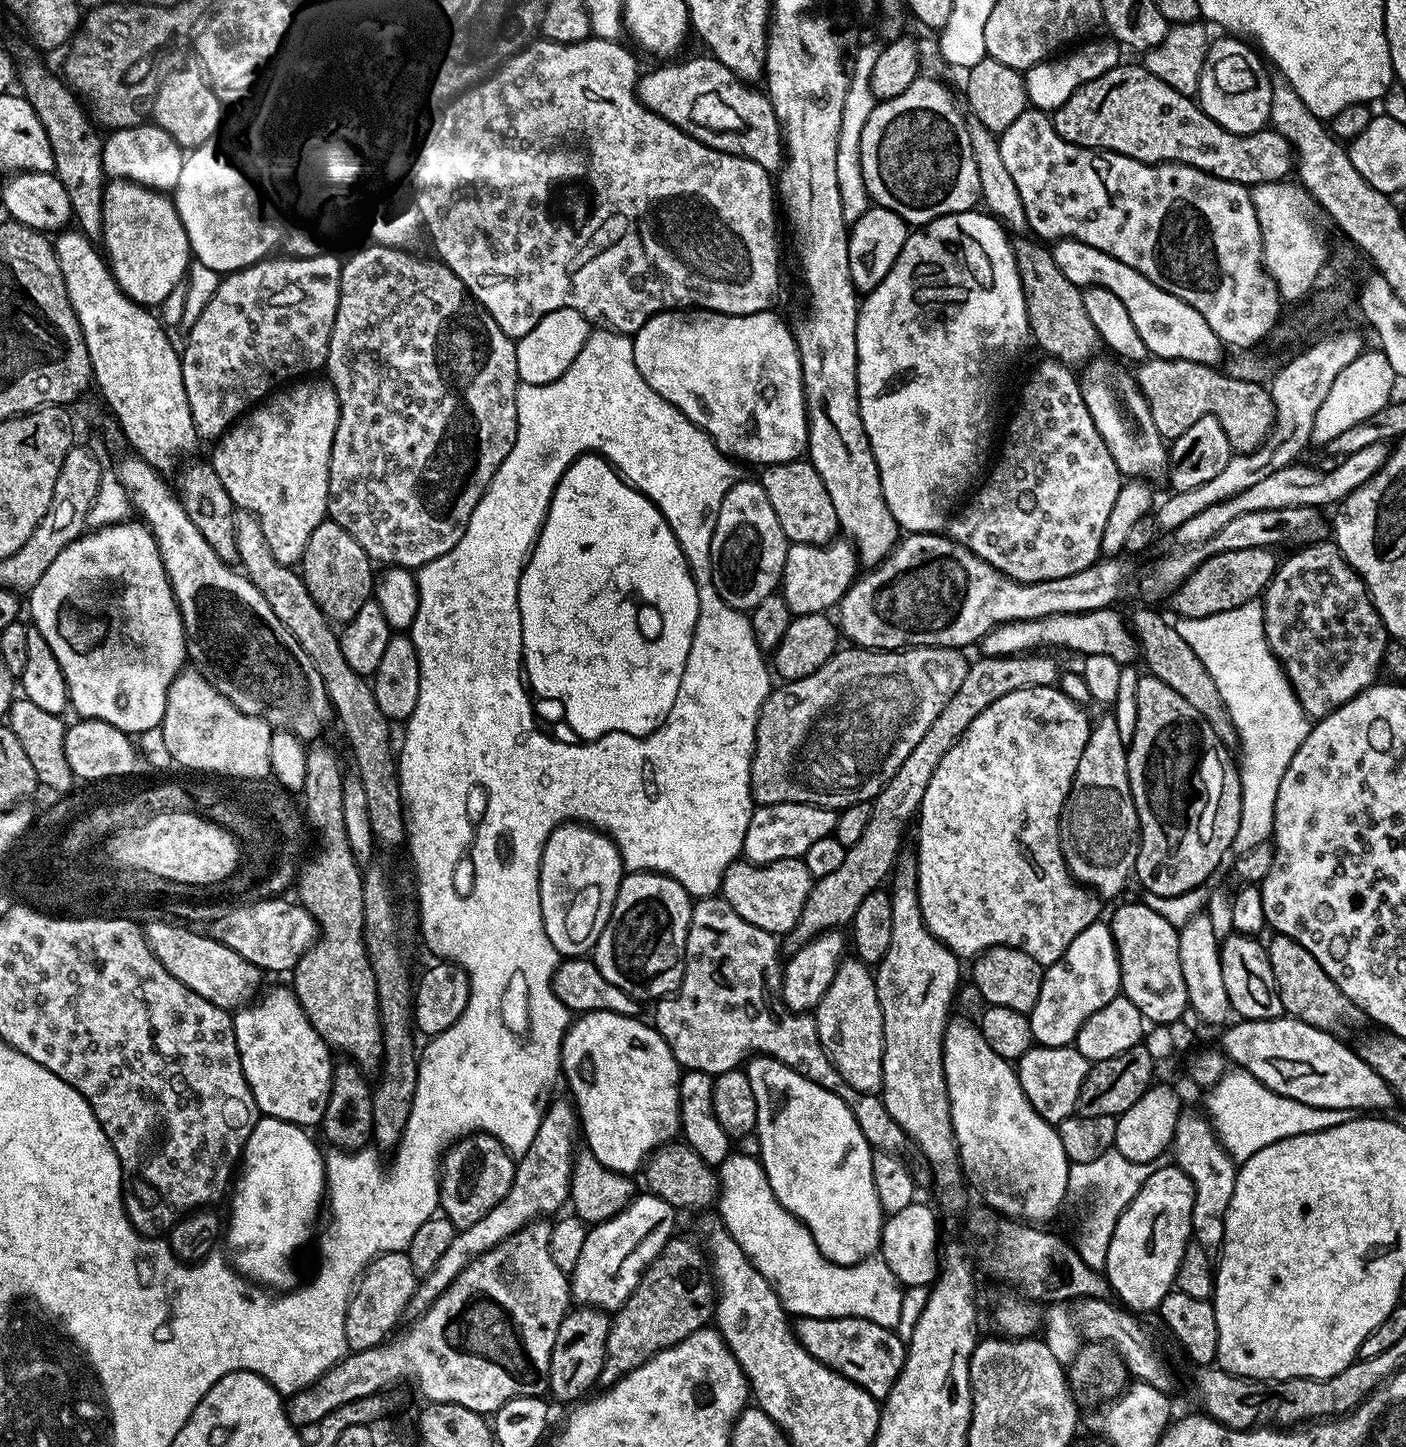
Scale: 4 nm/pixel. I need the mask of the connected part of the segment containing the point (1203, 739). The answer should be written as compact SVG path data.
M1151 674L1141 675L1137 684L1137 721L1134 727L1133 740L1126 745L1128 750L1128 777L1130 778L1130 794L1134 798L1134 806L1138 810L1138 818L1140 819L1140 849L1138 850L1138 858L1136 859L1135 879L1140 879L1141 889L1144 892L1153 892L1156 895L1172 896L1184 894L1192 888L1199 888L1207 885L1208 879L1216 872L1216 867L1224 860L1224 855L1232 852L1232 843L1234 842L1234 834L1238 834L1238 822L1242 818L1242 786L1240 785L1240 770L1237 761L1230 753L1229 745L1224 744L1218 738L1218 734L1214 732L1210 726L1210 722L1206 722L1206 718L1202 718L1202 714L1198 714L1198 710L1194 710L1194 706L1190 706L1190 702L1186 702L1186 698L1182 698L1182 694L1178 694L1175 690L1170 690L1170 686L1166 686L1166 682L1162 682Z

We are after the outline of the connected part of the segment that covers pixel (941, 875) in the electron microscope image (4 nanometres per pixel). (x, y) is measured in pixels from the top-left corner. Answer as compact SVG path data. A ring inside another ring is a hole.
M1059 687L1050 688L1027 688L1026 690L1014 690L1010 694L1006 694L1002 698L998 698L998 702L990 702L990 706L986 706L986 710L982 710L982 714L978 714L978 718L974 718L974 722L970 722L970 726L964 731L960 741L946 754L946 758L942 758L942 762L938 766L938 770L934 770L934 778L930 778L930 786L926 786L926 794L920 803L920 811L918 819L914 824L914 832L916 828L916 849L914 855L916 858L916 885L918 886L918 898L920 899L920 909L924 915L924 920L928 923L928 928L938 937L945 946L953 952L954 955L961 958L975 958L987 948L996 948L998 945L1010 946L1011 948L1020 948L1026 954L1030 954L1030 958L1037 960L1041 966L1047 966L1058 962L1064 957L1066 946L1070 946L1070 942L1074 942L1074 938L1078 938L1078 934L1082 934L1082 930L1086 930L1086 926L1097 923L1101 919L1100 903L1101 897L1097 893L1089 890L1085 885L1079 883L1072 876L1072 871L1066 866L1064 855L1060 849L1060 815L1062 814L1062 806L1068 797L1070 786L1074 782L1074 774L1078 770L1078 758L1082 758L1082 750L1086 750L1086 738L1090 727L1090 719L1083 712L1081 705L1075 700L1071 700L1065 692L1061 692Z

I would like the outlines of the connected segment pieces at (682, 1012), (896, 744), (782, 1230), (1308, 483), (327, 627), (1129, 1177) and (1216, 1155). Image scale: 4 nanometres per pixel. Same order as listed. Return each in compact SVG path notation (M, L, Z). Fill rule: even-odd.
M706 896L697 899L692 906L692 921L686 938L682 982L672 995L665 996L663 1000L655 1001L654 1004L656 1033L664 1039L666 1046L670 1046L670 1054L674 1054L681 1069L705 1072L714 1078L724 1072L737 1071L753 1054L774 1058L790 1066L810 1082L830 1090L836 1096L841 1096L854 1114L858 1130L862 1130L873 1149L903 1153L903 1148L909 1147L909 1138L902 1130L902 1126L894 1122L894 1118L886 1110L883 1099L876 1092L854 1090L854 1086L850 1086L846 1078L842 1078L842 1074L832 1063L818 1038L815 1015L797 1014L784 1005L784 999L780 996L781 975L782 948L773 933L746 922L746 918L742 918L738 910L734 910L734 906L730 906L722 898Z
M859 646L841 647L814 674L806 678L789 680L773 687L765 702L761 706L757 718L756 741L754 742L752 769L750 770L750 786L752 787L752 799L757 805L765 804L812 804L815 808L831 808L839 810L849 808L852 804L857 804L860 800L871 801L894 778L898 766L906 762L906 754L922 742L922 734L930 730L930 722L942 714L946 702L954 698L954 693L958 686L962 686L962 678L966 678L969 657L964 657L965 653L958 648L901 648L899 650L877 650L875 648L861 648Z
M730 1152L718 1166L718 1199L716 1207L724 1227L752 1259L752 1264L762 1275L771 1281L773 1288L780 1296L784 1309L795 1317L826 1317L840 1319L842 1317L860 1317L867 1321L877 1322L883 1328L895 1329L901 1317L901 1306L904 1290L896 1281L883 1257L871 1256L857 1264L836 1264L823 1255L815 1242L812 1233L796 1216L785 1210L770 1189L763 1164L755 1156Z
M1387 443L1365 446L1362 450L1343 457L1334 470L1325 472L1319 466L1312 465L1311 468L1308 464L1302 464L1303 462L1289 464L1287 468L1270 474L1270 478L1262 478L1262 482L1254 482L1254 486L1237 493L1231 499L1214 504L1206 510L1202 510L1200 514L1196 514L1194 518L1188 518L1186 522L1182 522L1182 526L1178 526L1174 530L1177 545L1205 544L1210 538L1214 538L1214 534L1218 534L1218 530L1222 530L1222 526L1226 526L1226 522L1238 518L1238 514L1248 514L1254 510L1278 510L1279 508L1315 508L1320 510L1323 509L1323 504L1339 505L1350 493L1358 490L1358 486L1362 486L1370 478L1374 478L1374 474L1378 474L1378 470L1382 470L1382 466L1388 460L1389 451Z
M243 510L237 511L234 530L239 567L248 580L258 586L262 598L270 602L270 610L274 610L278 622L282 622L282 626L294 634L302 650L306 650L310 662L314 662L318 674L322 674L335 719L340 719L340 726L348 739L348 748L352 751L352 760L356 763L355 775L360 777L362 790L366 790L366 810L370 810L372 833L383 847L384 844L388 848L403 845L406 840L406 805L400 794L398 760L394 755L394 744L392 748L392 736L388 733L390 721L379 710L371 683L350 670L350 662L346 662L346 657L342 655L337 629L322 614L318 602L310 598L303 575L295 567L279 564L274 558L274 550L270 550L258 518Z
M1115 1148L1106 1151L1097 1160L1086 1163L1071 1163L1068 1168L1068 1189L1075 1195L1086 1190L1094 1191L1094 1204L1084 1222L1079 1253L1088 1266L1096 1271L1103 1271L1110 1240L1114 1234L1117 1219L1124 1212L1126 1206L1133 1200L1138 1190L1145 1184L1146 1178L1154 1172L1157 1163L1131 1162L1122 1157Z
M1181 1113L1178 1126L1175 1128L1175 1136L1173 1138L1172 1155L1176 1160L1175 1165L1191 1180L1191 1184L1195 1188L1195 1204L1192 1211L1192 1233L1193 1239L1206 1250L1206 1254L1210 1254L1214 1258L1219 1257L1225 1238L1225 1214L1229 1209L1230 1198L1234 1194L1234 1182L1238 1171L1237 1165L1217 1138L1215 1129L1211 1123L1203 1116L1196 1114Z

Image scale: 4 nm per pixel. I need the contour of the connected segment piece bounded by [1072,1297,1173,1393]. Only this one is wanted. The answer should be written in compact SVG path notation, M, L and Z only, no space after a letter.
M1081 1297L1075 1303L1072 1313L1081 1339L1087 1343L1109 1343L1123 1358L1133 1381L1154 1386L1154 1390L1171 1393L1172 1372L1160 1361L1155 1338L1139 1324L1131 1311L1120 1306L1115 1306L1115 1309L1109 1302L1111 1301L1105 1297Z

